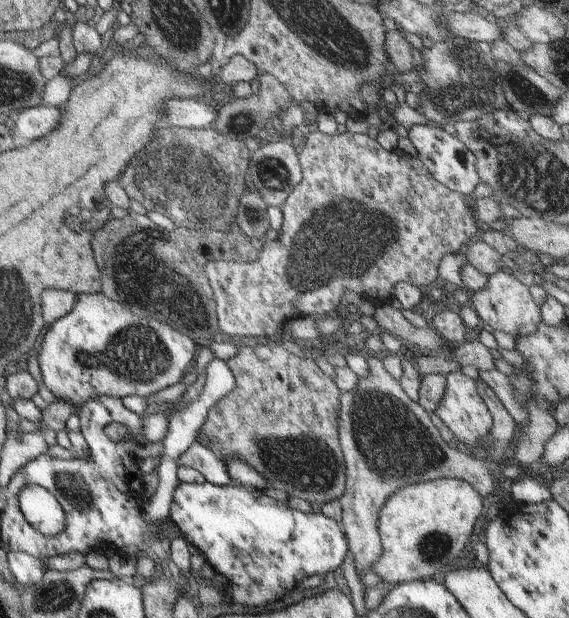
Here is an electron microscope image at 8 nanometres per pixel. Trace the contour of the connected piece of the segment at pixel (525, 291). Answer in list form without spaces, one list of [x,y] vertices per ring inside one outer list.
[[[497,272],[489,275],[485,288],[471,293],[470,298],[482,324],[489,324],[494,331],[506,332],[514,339],[533,335],[542,323],[540,306],[533,302],[529,287],[505,273]]]

